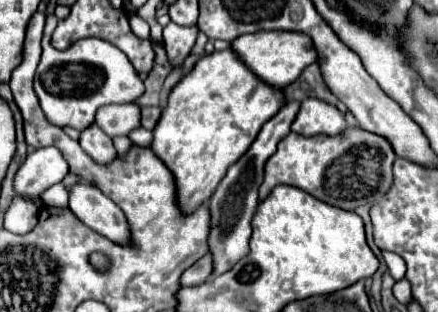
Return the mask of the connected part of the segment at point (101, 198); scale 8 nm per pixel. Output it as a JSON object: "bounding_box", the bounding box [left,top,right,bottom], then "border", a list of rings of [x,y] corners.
{"bounding_box":[70,183,130,245],"border":[[[88,183],[70,189],[70,205],[74,215],[92,231],[118,245],[130,245],[130,225],[122,209],[100,189]]]}

